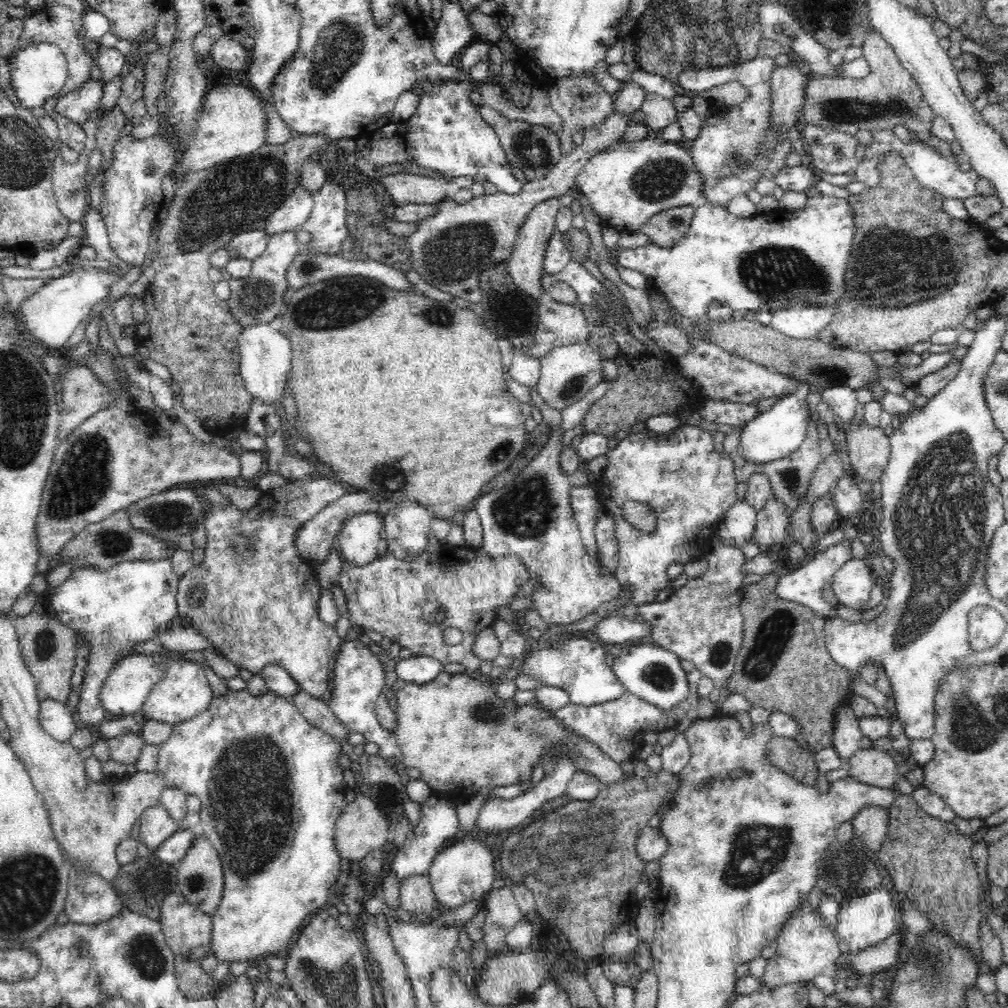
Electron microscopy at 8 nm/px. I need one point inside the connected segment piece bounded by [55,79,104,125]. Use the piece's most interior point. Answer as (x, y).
(77, 106)

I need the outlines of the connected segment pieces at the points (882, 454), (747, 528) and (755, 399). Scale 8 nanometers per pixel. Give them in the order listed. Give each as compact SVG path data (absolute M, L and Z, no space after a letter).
M866 423L862 426L850 424L850 426L846 426L846 444L848 444L850 462L856 476L862 480L868 480L868 482L880 481L890 452L889 436L884 433L884 429Z
M746 500L737 501L715 528L718 537L732 547L744 547L753 538L757 513Z
M682 328L682 330L686 331L686 335L688 335L688 339L690 339L690 343L692 343L692 346L690 346L690 350L688 350L688 352L686 352L686 354L684 354L684 356L676 356L674 358L674 362L677 363L677 366L680 367L680 372L684 375L684 376L688 376L688 377L692 377L693 380L695 380L695 382L698 382L700 384L704 385L705 391L707 393L708 398L710 399L722 399L722 400L727 400L730 402L734 402L734 403L738 403L738 404L757 404L760 400L762 400L762 398L772 398L772 396L776 396L777 398L781 398L783 395L787 395L790 394L791 392L794 392L798 386L798 382L796 382L796 380L793 380L792 378L790 378L789 376L786 376L784 374L780 374L777 373L774 370L771 369L767 369L765 366L759 365L759 364L754 364L753 362L750 362L749 360L746 360L744 358L740 358L739 356L736 356L734 354L730 354L729 352L726 352L725 350L722 350L722 348L720 348L719 346L716 346L715 344L712 344L711 342L708 342L706 340L698 340L697 338L694 338L694 334L692 334L691 332L687 332L687 330L685 330L685 328Z

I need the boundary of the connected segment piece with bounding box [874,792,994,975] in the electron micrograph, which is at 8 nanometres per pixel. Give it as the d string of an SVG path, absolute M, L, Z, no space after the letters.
M897 794L897 799L889 808L889 828L887 843L874 855L880 859L880 864L888 870L894 885L894 894L900 900L904 897L913 900L912 906L922 912L936 928L950 937L958 945L970 949L978 961L979 973L993 974L991 968L983 963L981 959L981 946L979 945L979 928L983 920L984 912L981 907L980 889L983 879L980 877L977 866L971 855L973 840L970 835L960 834L954 821L944 822L943 820L931 817L924 812L918 801L911 795Z

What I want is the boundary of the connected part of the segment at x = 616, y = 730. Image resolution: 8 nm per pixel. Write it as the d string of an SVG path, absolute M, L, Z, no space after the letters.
M697 669L687 672L687 675L690 692L685 694L684 701L680 701L668 709L659 708L658 705L650 704L643 697L626 692L619 699L606 701L602 704L568 703L564 708L557 710L554 717L558 717L568 729L571 729L571 732L576 732L579 736L586 737L592 744L599 745L604 753L612 757L612 760L628 767L630 761L645 744L645 734L652 731L659 733L671 728L674 729L682 718L696 713L699 699L698 686L700 682L704 681L704 675Z

